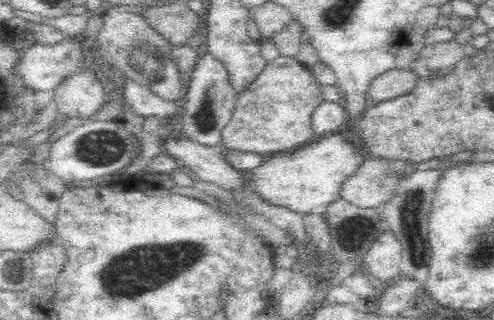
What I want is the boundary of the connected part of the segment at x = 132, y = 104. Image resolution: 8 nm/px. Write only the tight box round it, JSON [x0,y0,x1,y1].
[123,80,179,122]

